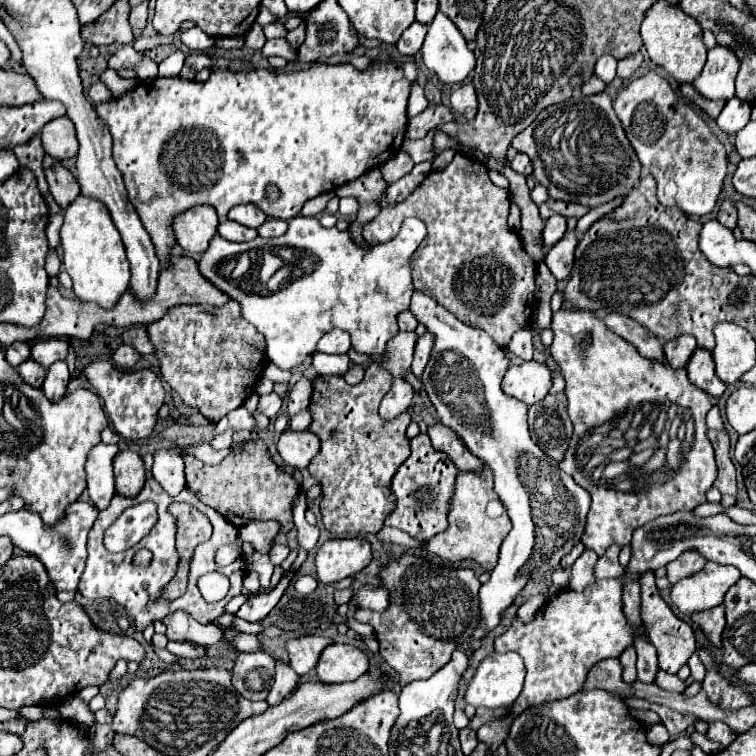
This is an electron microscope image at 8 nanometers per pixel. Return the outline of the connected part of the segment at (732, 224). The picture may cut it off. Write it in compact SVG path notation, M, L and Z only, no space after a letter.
M723 201L717 213L717 221L721 225L725 225L727 229L735 229L737 227L737 209L733 205L733 201Z

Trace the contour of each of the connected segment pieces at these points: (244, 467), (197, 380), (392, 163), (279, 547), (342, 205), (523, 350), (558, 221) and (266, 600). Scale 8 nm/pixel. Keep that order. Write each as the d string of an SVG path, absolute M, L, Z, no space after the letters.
M251 439L241 453L229 453L219 465L205 465L193 455L185 455L183 461L187 487L199 497L199 501L213 507L233 525L241 525L251 519L277 519L283 533L291 531L291 505L299 493L299 483L273 463L267 445L261 439Z
M227 301L223 307L173 307L159 321L149 323L147 333L155 345L161 377L187 405L197 407L211 421L241 407L267 365L267 343L249 321L243 321L237 301Z
M397 153L395 157L391 157L387 163L381 165L381 173L383 179L387 181L387 185L399 181L403 175L407 175L413 169L413 159L405 153Z
M274 544L269 553L270 562L274 565L280 565L288 556L290 548L283 544Z
M343 197L339 201L339 215L343 217L355 217L359 211L359 201L355 197Z
M529 327L519 329L519 333L511 339L509 349L511 349L515 355L523 357L525 361L533 359L533 343L531 343L531 331L529 331Z
M553 215L551 219L545 221L545 229L543 229L543 243L549 249L551 245L555 245L565 233L565 219L561 215Z
M277 585L271 593L267 595L257 595L257 597L251 597L239 611L237 611L237 617L245 619L245 621L261 621L269 615L269 611L279 603L281 595L283 595L283 587L285 585Z

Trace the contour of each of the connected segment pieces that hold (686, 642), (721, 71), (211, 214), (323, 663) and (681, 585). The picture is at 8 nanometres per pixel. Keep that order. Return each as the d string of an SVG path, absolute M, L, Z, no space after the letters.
M647 571L641 579L641 619L643 619L643 625L647 629L647 635L649 635L649 641L655 645L657 649L657 655L659 655L659 667L667 673L677 673L679 667L683 663L687 663L687 659L691 657L691 653L695 651L695 635L693 635L693 629L681 621L673 611L671 607L661 599L659 595L659 589L655 587L655 575L653 571Z
M717 45L709 49L707 63L695 79L693 87L707 99L731 99L733 93L733 81L735 73L739 71L739 59L735 59L735 51L723 45Z
M213 205L193 207L173 221L177 245L187 253L203 253L211 243L211 237L217 235L217 225L219 217Z
M333 643L323 649L315 671L317 679L323 683L355 681L369 671L369 657L355 645Z
M709 561L699 573L685 577L671 587L673 605L685 615L713 609L723 603L727 589L737 583L739 577L741 573L735 567Z

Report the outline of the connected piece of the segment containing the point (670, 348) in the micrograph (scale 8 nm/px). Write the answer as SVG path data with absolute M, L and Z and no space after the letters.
M681 335L675 341L667 341L663 351L665 351L665 359L667 359L669 367L673 367L673 369L685 367L689 357L693 355L695 347L697 345L695 345L695 337L693 335Z

